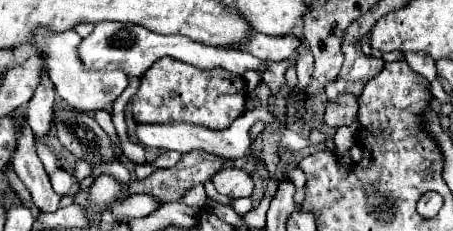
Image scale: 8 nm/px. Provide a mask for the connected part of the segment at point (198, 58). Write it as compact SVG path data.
M104 21L98 23L94 27L94 31L82 39L82 45L78 49L80 59L86 63L86 67L90 69L122 69L126 75L130 77L140 77L144 75L144 71L160 57L174 57L180 59L184 63L196 65L200 69L212 69L212 67L222 67L228 69L236 75L242 75L246 69L266 69L266 63L262 63L260 59L248 55L248 53L240 53L240 51L226 51L222 47L208 47L208 45L200 45L194 43L188 37L164 37L160 33L154 33L146 27L140 25L132 25L132 23L112 23L112 21Z

